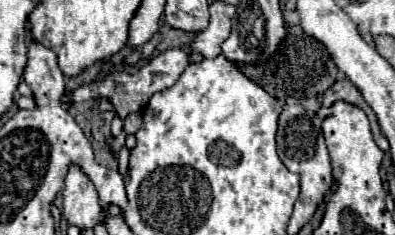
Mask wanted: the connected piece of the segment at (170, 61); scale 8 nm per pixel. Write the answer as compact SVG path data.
M168 49L160 55L156 55L152 61L148 61L148 65L144 69L140 69L136 75L128 75L128 73L112 73L106 79L82 85L78 89L74 89L70 95L62 95L60 103L82 103L86 99L96 99L96 97L106 97L112 101L112 105L116 107L118 115L124 119L128 113L132 111L142 111L146 107L146 103L152 99L154 93L164 91L168 87L172 87L178 77L182 75L182 71L188 65L188 55L180 49Z

